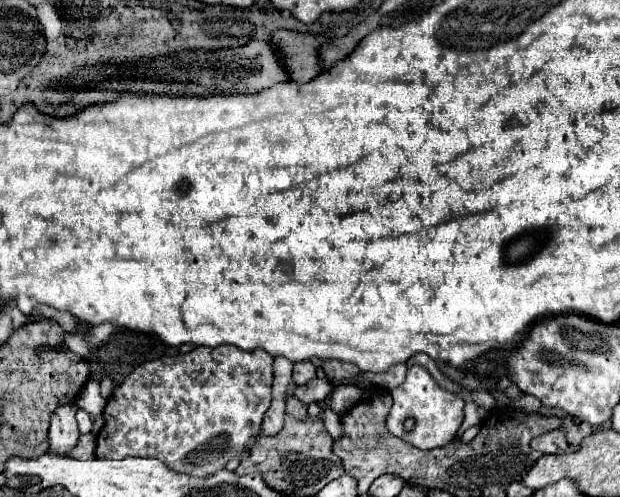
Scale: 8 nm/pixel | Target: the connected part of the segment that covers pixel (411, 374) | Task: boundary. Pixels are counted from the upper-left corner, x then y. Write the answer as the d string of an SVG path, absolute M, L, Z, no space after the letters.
M422 365L408 367L406 381L394 387L390 393L394 397L394 405L390 409L386 425L392 435L404 439L418 449L444 447L456 437L456 431L464 421L464 399L442 389Z

